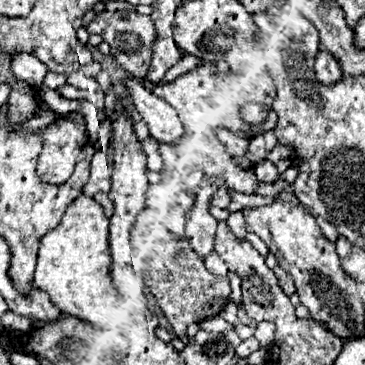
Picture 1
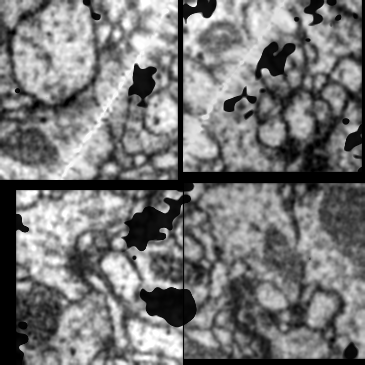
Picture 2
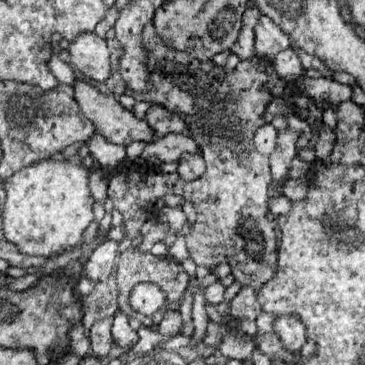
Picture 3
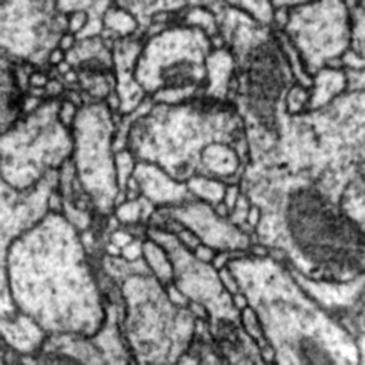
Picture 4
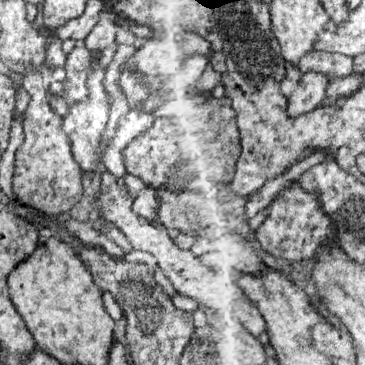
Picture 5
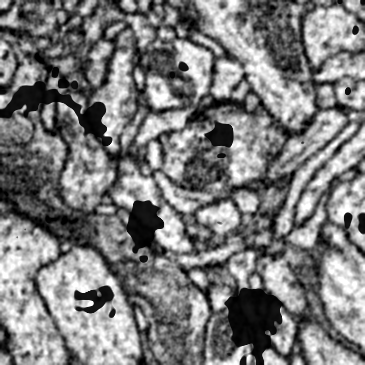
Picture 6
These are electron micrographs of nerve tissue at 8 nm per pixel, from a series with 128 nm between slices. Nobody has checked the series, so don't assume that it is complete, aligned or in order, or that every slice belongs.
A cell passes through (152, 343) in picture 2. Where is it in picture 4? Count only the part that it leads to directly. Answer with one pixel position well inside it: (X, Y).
(219, 233)

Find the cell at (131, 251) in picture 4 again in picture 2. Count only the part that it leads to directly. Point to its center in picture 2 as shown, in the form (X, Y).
(189, 248)

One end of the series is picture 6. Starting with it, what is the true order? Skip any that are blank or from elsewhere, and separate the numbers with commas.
6, 5, 4, 1, 2, 3

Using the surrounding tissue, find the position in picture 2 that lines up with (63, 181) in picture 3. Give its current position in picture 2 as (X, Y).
(71, 12)

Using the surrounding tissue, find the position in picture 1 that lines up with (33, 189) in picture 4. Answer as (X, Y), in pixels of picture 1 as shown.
(61, 188)

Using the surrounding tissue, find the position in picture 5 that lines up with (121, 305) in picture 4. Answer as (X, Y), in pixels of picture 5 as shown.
(123, 313)

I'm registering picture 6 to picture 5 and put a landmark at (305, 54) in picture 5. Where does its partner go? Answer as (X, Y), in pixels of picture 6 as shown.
(344, 69)

